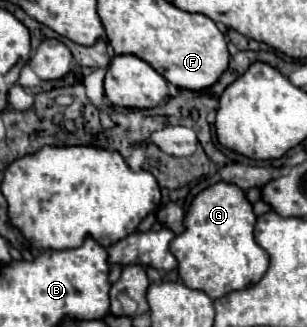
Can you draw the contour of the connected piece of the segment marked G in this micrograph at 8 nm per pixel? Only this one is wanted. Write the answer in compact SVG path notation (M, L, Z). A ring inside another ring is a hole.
M220 181L200 191L184 217L184 231L170 243L182 281L192 289L206 291L212 299L258 283L270 265L270 257L254 241L254 225L252 203L238 185Z

